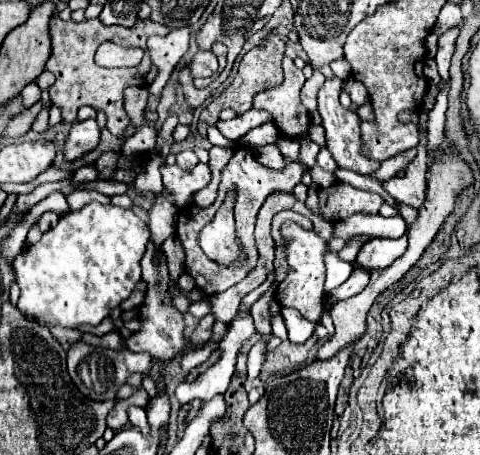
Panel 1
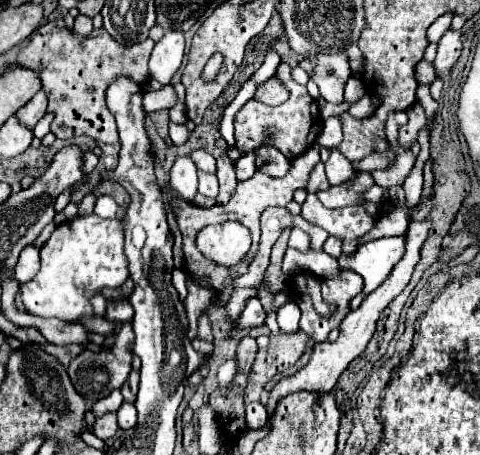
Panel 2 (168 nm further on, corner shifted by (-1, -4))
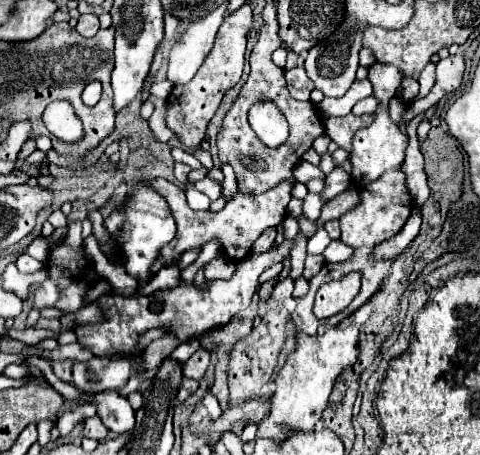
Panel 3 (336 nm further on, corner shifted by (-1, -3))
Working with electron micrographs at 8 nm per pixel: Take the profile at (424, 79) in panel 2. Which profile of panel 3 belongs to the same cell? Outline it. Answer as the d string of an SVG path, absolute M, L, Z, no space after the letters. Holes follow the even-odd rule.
M428 63L428 65L424 67L424 71L420 73L418 83L420 83L420 93L418 93L416 99L422 99L422 97L426 97L426 95L430 93L430 89L432 89L434 83L436 83L436 69L434 69L434 63Z

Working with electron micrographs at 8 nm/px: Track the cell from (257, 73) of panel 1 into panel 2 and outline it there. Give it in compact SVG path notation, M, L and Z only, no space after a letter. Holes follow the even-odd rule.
M274 74L272 78L268 78L266 82L258 84L256 92L254 92L254 100L260 100L264 104L280 104L284 100L288 100L288 90L286 86L278 80L278 76Z

